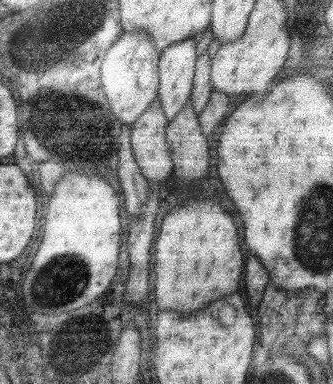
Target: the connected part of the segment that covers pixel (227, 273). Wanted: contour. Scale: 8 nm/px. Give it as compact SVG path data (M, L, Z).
M213 199L183 203L163 217L159 235L153 241L153 301L157 309L171 309L177 313L189 313L205 307L207 303L233 293L241 279L243 253L239 245L239 233L233 217Z

